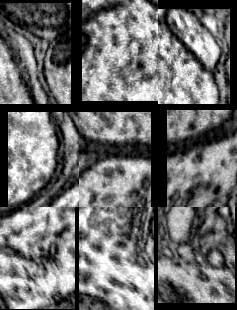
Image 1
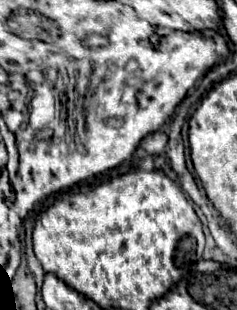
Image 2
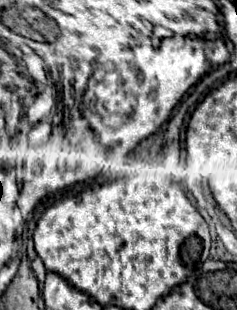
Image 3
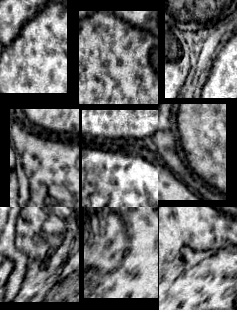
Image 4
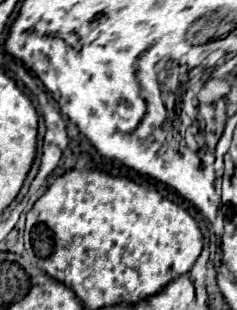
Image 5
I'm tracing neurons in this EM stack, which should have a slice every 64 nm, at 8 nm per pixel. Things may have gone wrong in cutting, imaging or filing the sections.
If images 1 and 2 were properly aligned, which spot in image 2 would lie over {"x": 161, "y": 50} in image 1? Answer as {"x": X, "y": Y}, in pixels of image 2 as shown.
{"x": 100, "y": 279}

